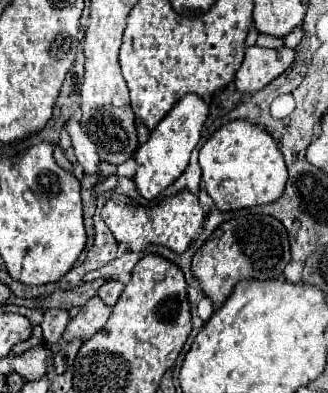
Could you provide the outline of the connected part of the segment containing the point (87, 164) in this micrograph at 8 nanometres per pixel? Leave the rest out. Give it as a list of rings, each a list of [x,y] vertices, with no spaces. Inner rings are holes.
[[[69,118],[67,122],[67,128],[69,128],[69,134],[71,134],[71,140],[73,140],[73,148],[75,148],[75,156],[77,156],[77,162],[83,166],[85,174],[93,174],[93,176],[99,176],[99,154],[97,154],[97,148],[93,146],[93,142],[83,134],[79,122],[75,122],[73,118]]]

